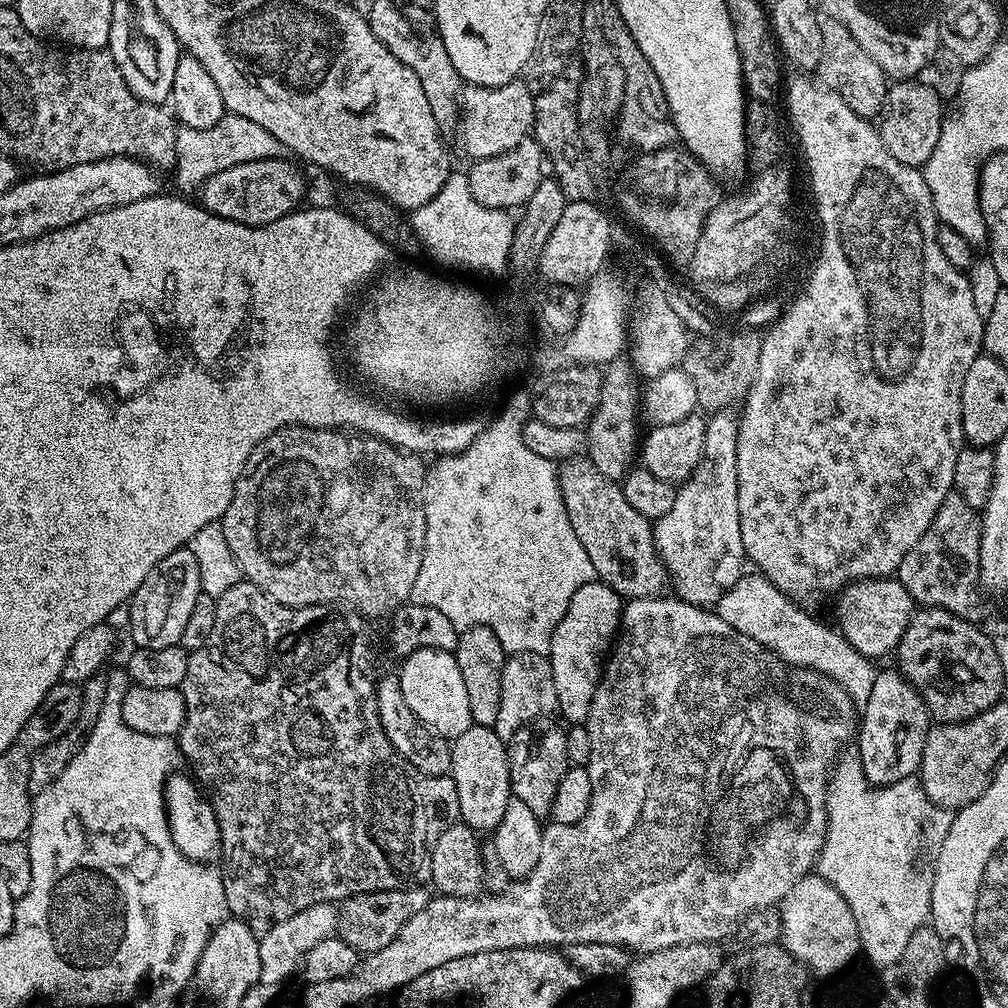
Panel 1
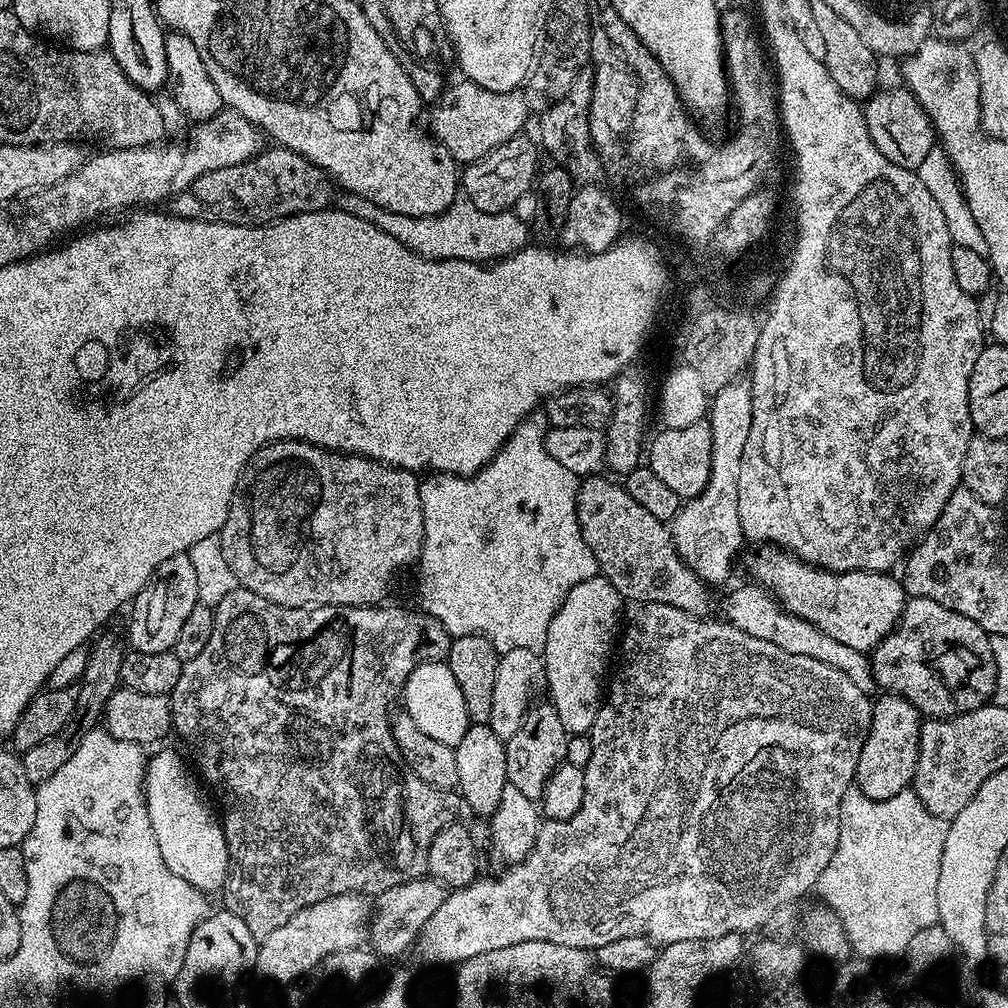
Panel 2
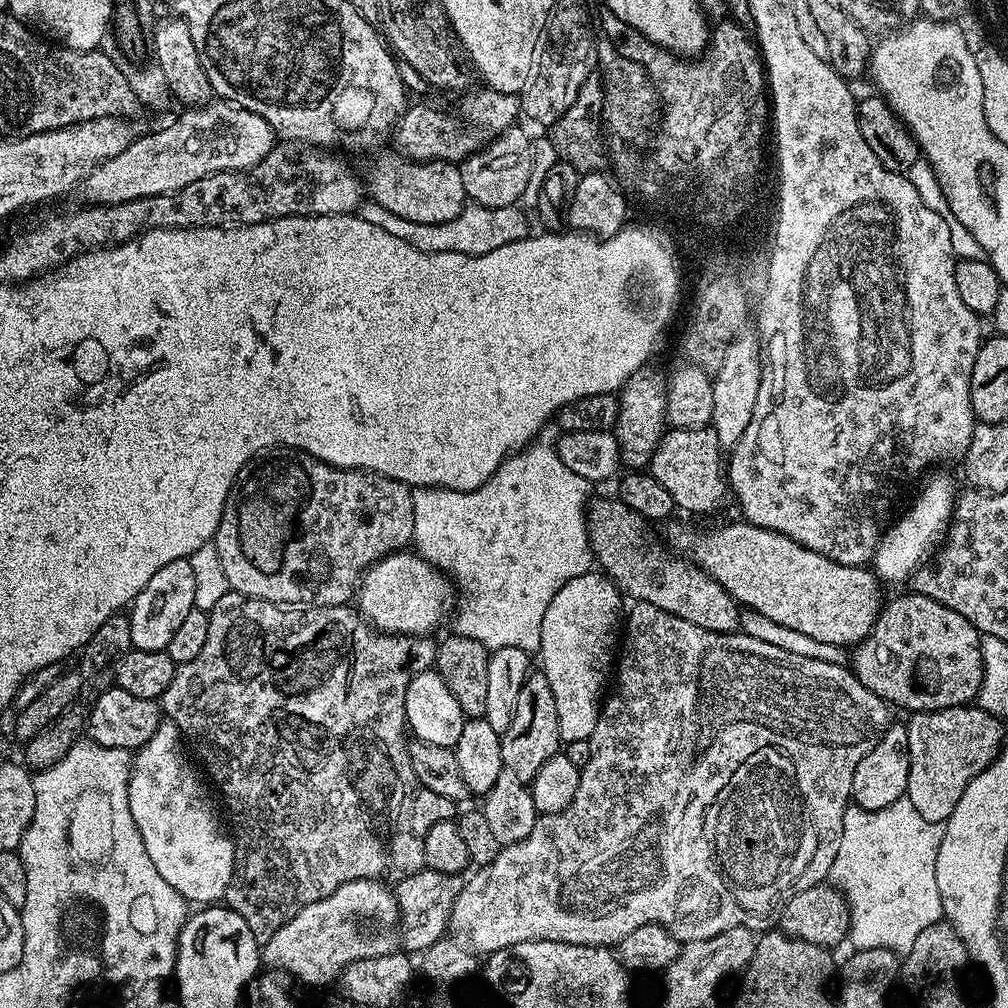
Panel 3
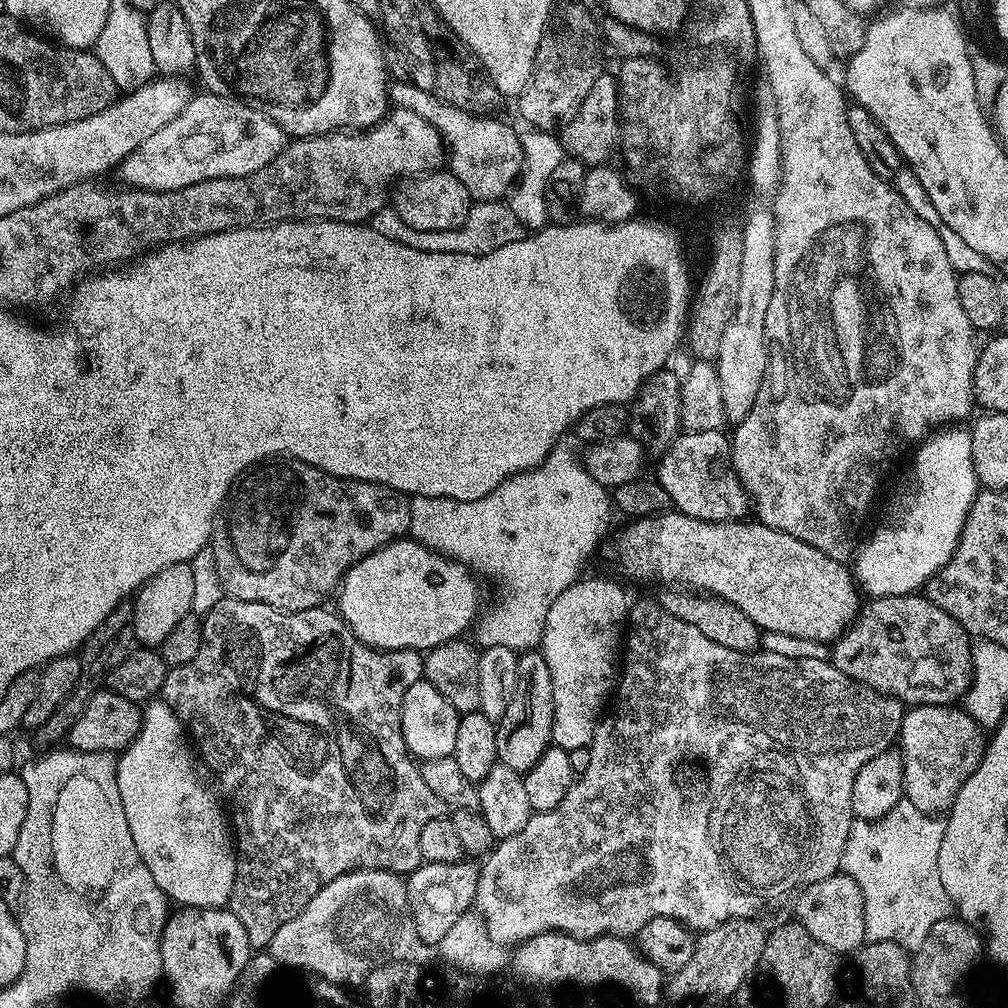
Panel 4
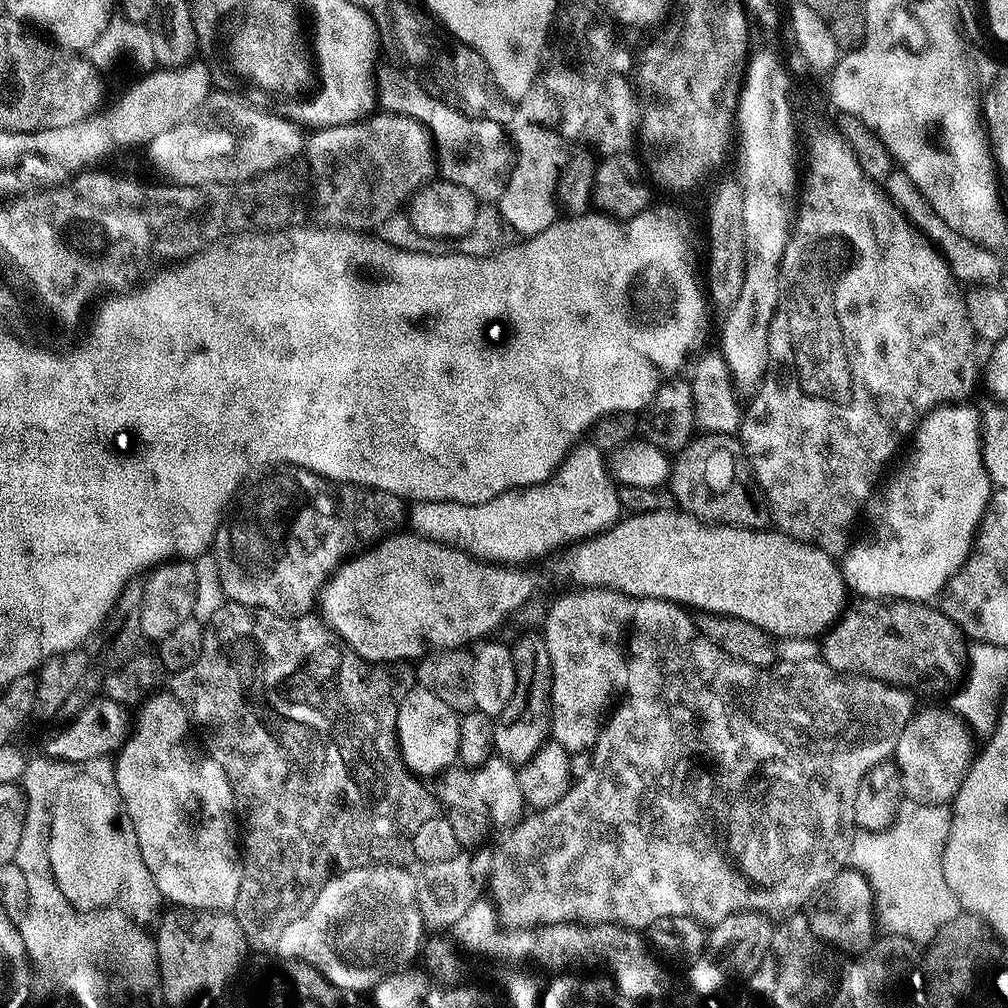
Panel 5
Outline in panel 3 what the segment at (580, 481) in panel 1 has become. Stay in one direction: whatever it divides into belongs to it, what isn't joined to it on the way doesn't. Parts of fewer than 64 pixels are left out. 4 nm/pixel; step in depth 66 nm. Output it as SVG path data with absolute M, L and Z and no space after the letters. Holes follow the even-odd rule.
M618 498L593 499L585 520L595 561L621 595L635 603L657 606L706 630L739 629L741 611L727 590L691 561L676 558L666 546L665 549L653 542L653 536L648 534L648 521L636 511L630 511Z

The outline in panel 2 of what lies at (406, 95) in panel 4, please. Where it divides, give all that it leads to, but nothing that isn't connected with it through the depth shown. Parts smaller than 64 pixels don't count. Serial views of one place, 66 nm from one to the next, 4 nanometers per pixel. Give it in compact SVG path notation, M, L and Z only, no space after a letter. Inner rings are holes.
M521 134L510 138L502 146L495 148L490 154L486 154L481 160L475 160L467 165L462 172L462 192L470 202L482 211L507 212L515 209L516 203L534 188L538 179L536 170L535 143L527 140L527 135Z

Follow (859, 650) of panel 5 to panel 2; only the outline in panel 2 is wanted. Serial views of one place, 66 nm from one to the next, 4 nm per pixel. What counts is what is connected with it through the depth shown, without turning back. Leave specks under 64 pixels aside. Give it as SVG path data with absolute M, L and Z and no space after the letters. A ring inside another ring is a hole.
M930 598L905 599L894 630L870 653L875 687L906 698L924 718L978 710L992 700L996 689L996 667L988 637L978 622L938 606Z

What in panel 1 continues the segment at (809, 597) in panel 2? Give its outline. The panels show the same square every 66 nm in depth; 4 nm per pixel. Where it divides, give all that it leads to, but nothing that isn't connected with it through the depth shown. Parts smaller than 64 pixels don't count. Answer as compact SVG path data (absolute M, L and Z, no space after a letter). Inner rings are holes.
M895 578L856 580L841 588L835 600L838 630L846 642L858 650L858 654L869 658L884 656L887 652L888 655L895 653L902 634L906 634L906 626L910 626L918 608L910 590L906 590L906 586L902 586L902 582Z

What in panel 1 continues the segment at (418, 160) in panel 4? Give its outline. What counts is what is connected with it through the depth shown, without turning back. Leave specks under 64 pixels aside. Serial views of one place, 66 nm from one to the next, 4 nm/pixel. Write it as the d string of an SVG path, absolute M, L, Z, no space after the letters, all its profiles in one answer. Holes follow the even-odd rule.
M523 79L509 80L502 86L487 88L468 84L460 93L458 133L473 161L485 160L514 150L529 139L536 123L536 99Z

